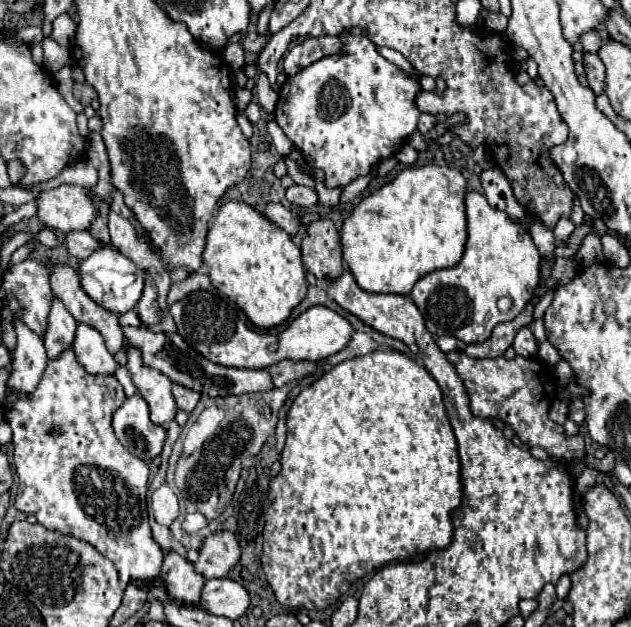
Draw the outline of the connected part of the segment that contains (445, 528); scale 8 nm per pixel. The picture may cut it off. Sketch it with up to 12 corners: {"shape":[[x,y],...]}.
{"shape":[[398,351],[292,403],[262,569],[326,609],[444,549],[442,391]]}

